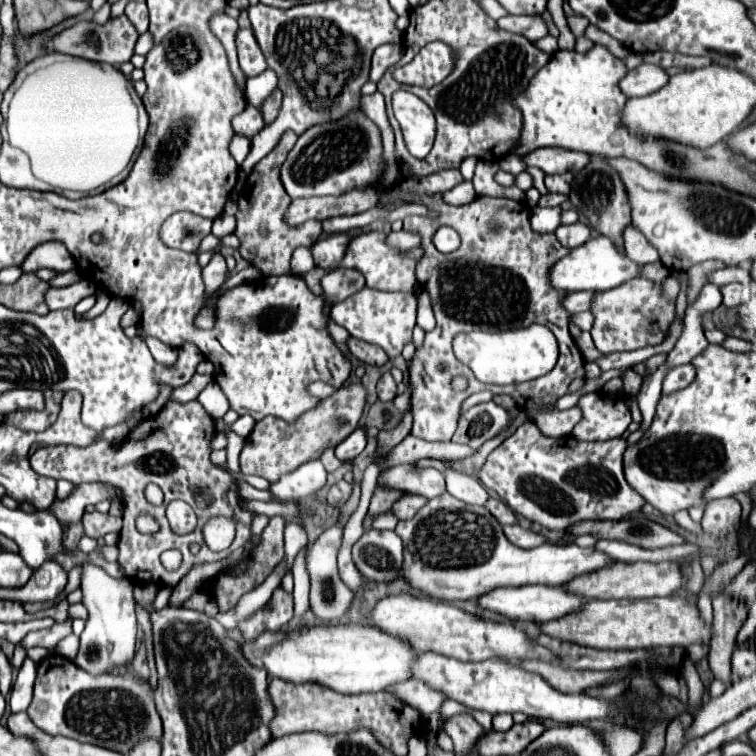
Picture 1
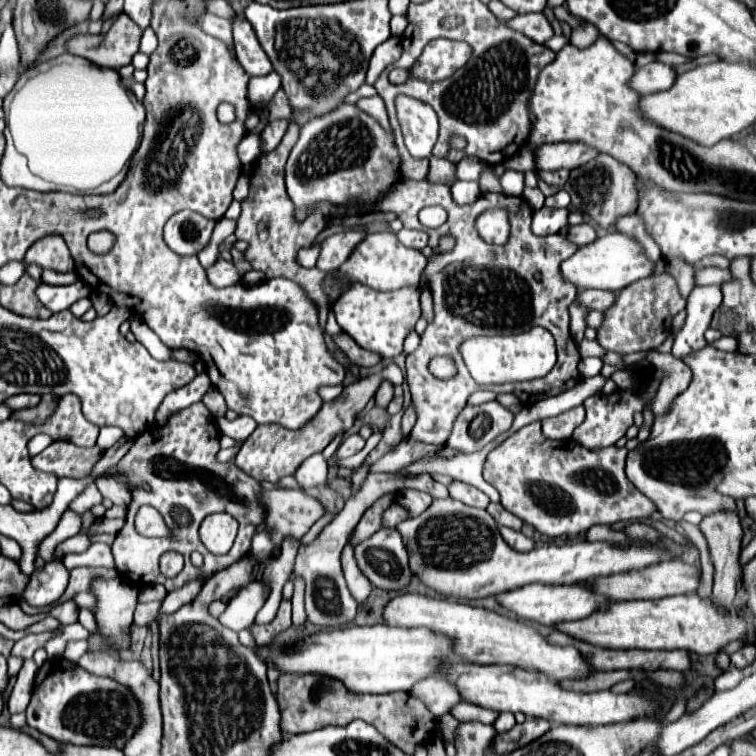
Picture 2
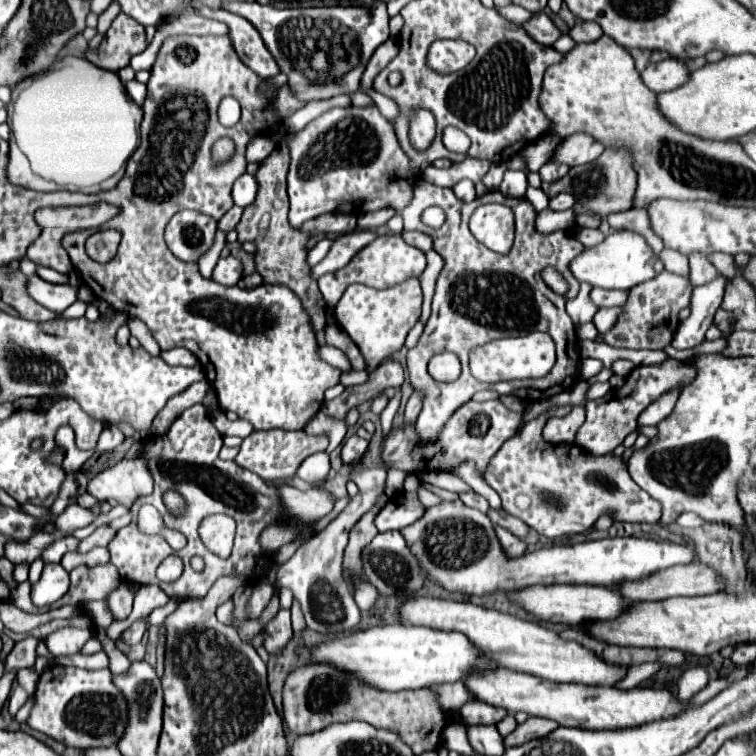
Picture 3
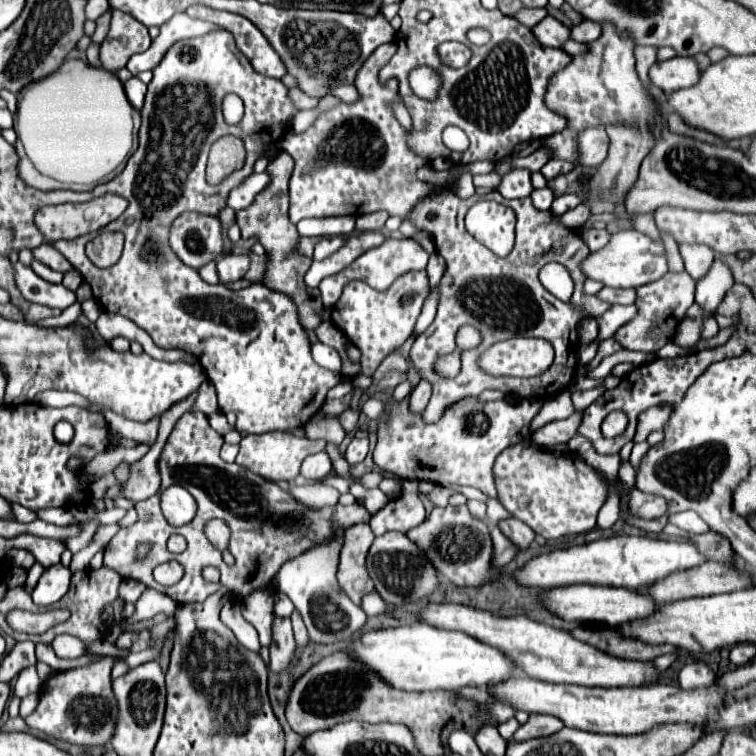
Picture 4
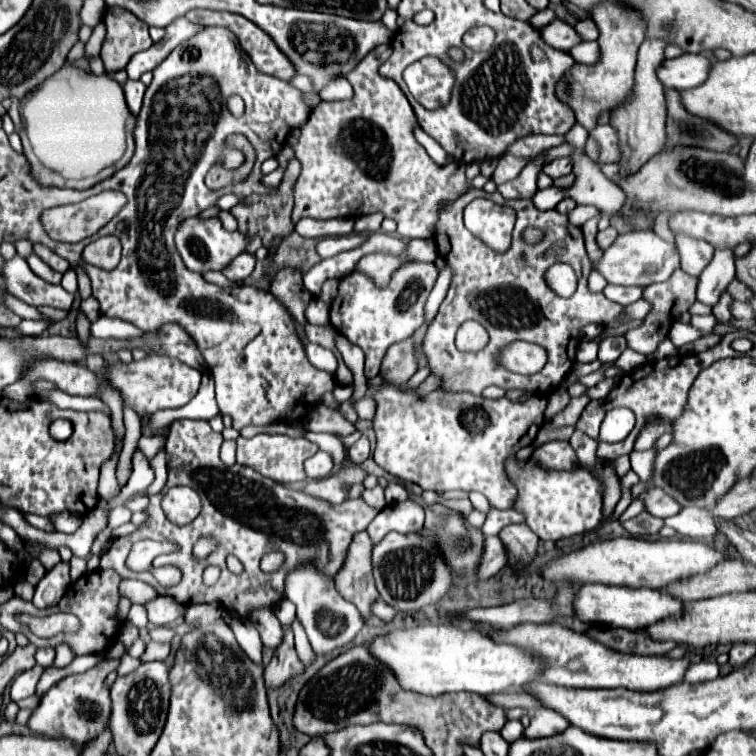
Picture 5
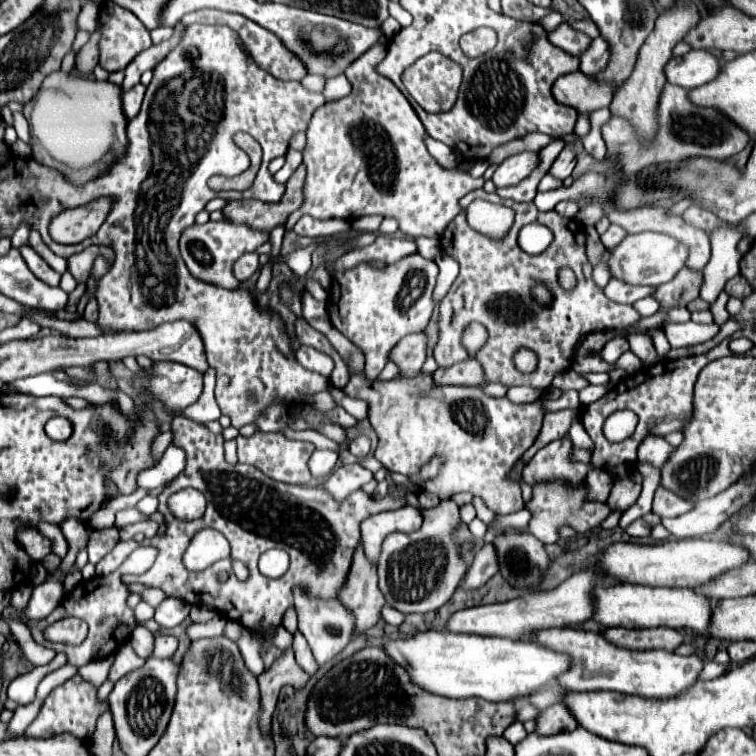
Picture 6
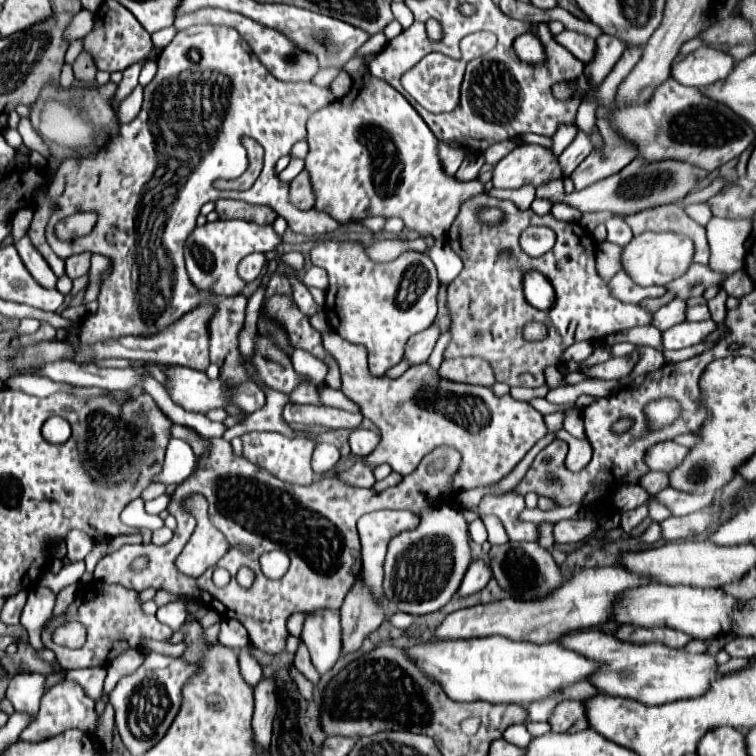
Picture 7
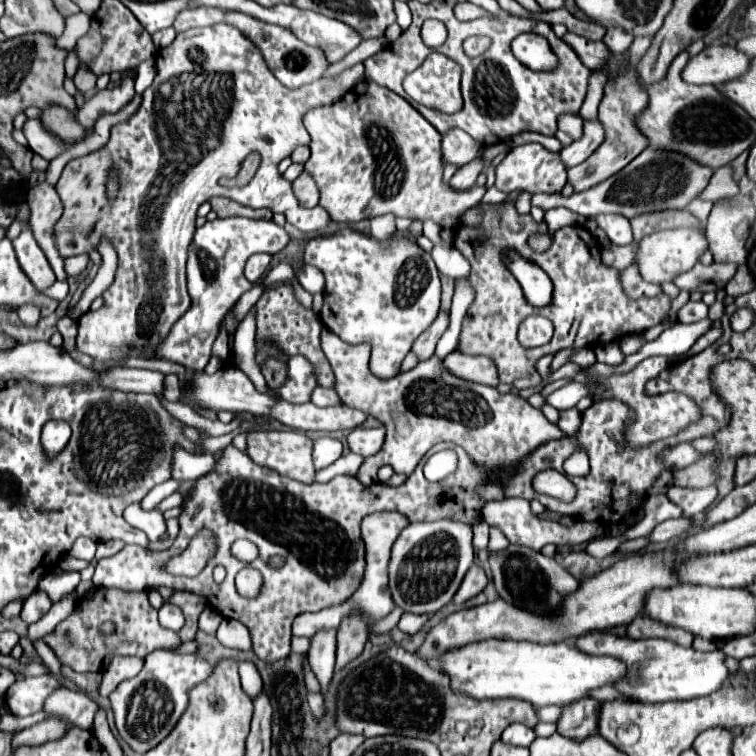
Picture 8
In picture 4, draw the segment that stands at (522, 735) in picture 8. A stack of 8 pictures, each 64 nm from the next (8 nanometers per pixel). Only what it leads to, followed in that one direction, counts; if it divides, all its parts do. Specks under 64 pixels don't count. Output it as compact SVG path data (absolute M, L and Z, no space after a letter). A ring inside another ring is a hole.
M510 718L510 720L504 722L504 724L498 724L498 732L500 732L500 736L506 738L506 740L512 740L512 734L514 734L518 728L520 728L520 724L518 724L516 718Z

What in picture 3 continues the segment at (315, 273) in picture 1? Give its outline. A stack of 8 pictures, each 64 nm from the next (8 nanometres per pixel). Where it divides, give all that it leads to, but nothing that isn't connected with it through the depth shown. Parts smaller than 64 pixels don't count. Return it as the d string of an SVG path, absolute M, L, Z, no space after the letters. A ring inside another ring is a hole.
M280 144L262 164L256 174L258 178L258 196L254 204L250 204L244 212L242 218L236 226L238 240L242 242L254 242L258 246L256 252L256 268L258 274L262 276L264 284L280 284L280 286L290 286L294 294L298 294L304 310L310 316L310 322L314 326L318 344L324 344L324 326L326 326L326 304L324 298L318 290L318 284L310 278L310 266L306 262L306 242L308 234L296 230L288 222L288 194L286 194L286 174L290 166L290 156L288 156L288 146ZM264 222L268 222L268 228L264 232Z

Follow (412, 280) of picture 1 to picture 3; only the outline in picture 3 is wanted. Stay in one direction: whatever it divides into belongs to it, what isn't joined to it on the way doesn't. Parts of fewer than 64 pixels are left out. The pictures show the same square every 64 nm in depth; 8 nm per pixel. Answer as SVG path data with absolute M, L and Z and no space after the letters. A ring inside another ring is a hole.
M387 234L379 236L364 250L360 250L356 254L356 258L352 258L352 262L348 266L344 266L342 270L322 276L318 280L318 286L324 296L326 306L334 308L336 302L340 300L342 292L354 282L360 282L360 284L376 288L376 290L384 290L384 288L392 288L392 286L404 282L410 276L420 276L424 272L424 268L426 268L426 254L422 250L407 244L401 239L401 235Z

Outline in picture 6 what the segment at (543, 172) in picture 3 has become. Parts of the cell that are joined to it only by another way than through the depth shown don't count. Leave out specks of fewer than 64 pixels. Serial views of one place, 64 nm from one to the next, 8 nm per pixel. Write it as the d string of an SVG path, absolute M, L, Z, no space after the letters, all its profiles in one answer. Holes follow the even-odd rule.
M570 142L570 144L564 146L564 150L560 152L560 156L556 158L556 162L552 164L552 168L548 172L552 176L564 180L564 178L568 178L572 174L574 166L576 166L576 152L574 152L574 142Z

